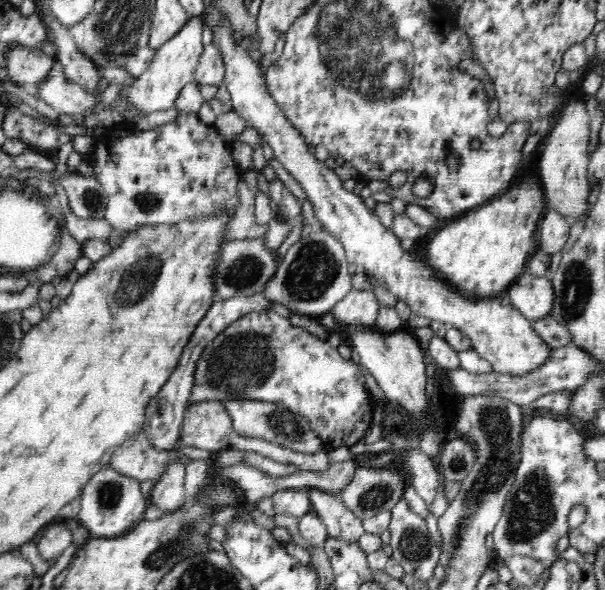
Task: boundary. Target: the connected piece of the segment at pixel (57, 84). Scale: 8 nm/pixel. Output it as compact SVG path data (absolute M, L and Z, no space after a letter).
M57 60L51 66L51 72L37 85L39 96L59 114L83 114L101 101L101 95L95 95L93 91L87 91L69 80Z

